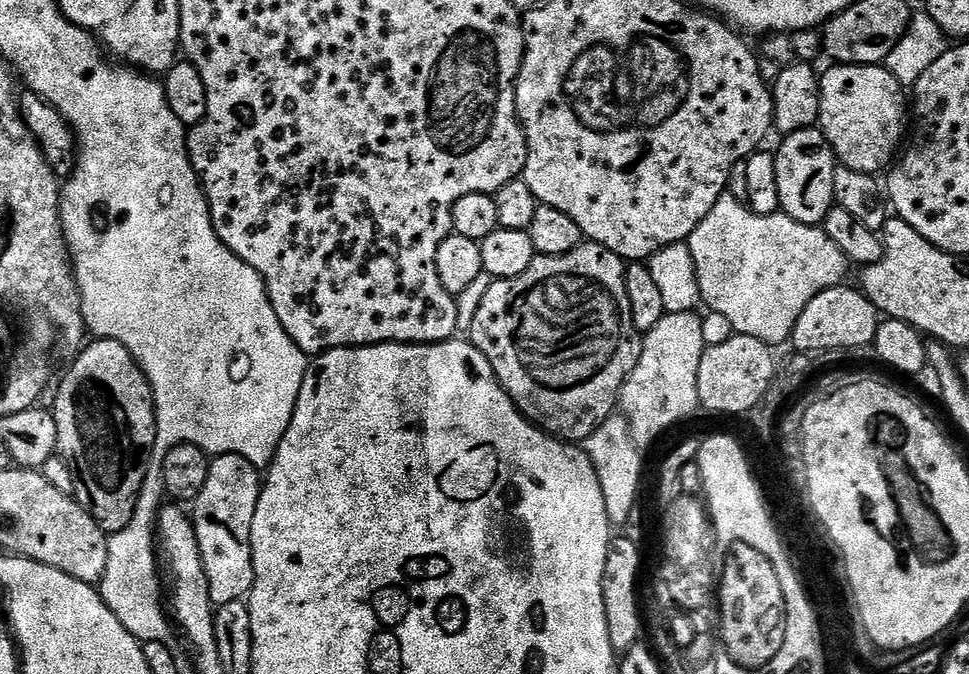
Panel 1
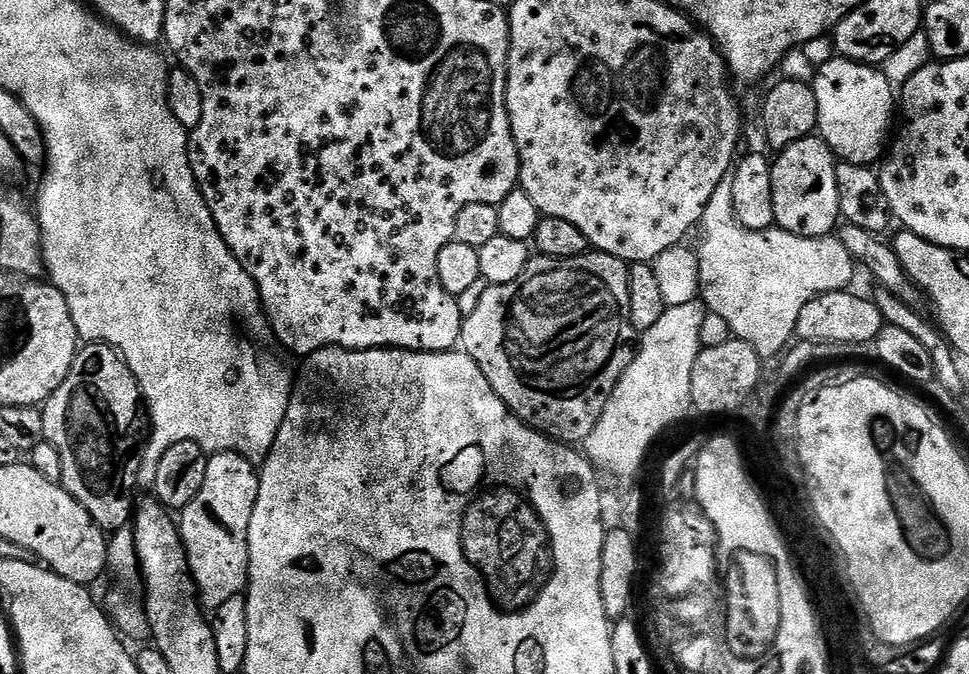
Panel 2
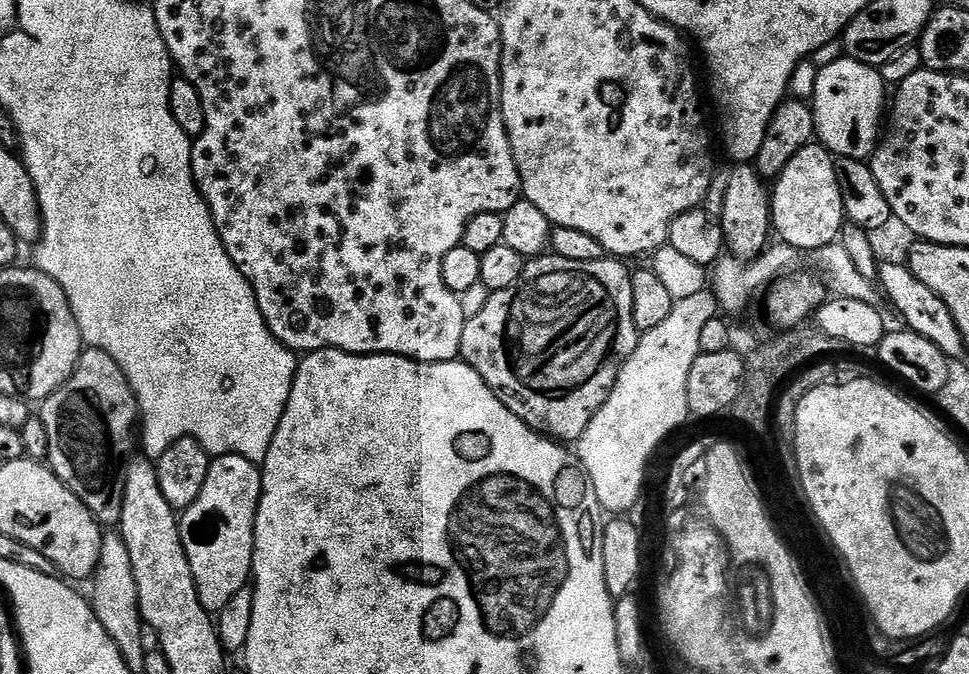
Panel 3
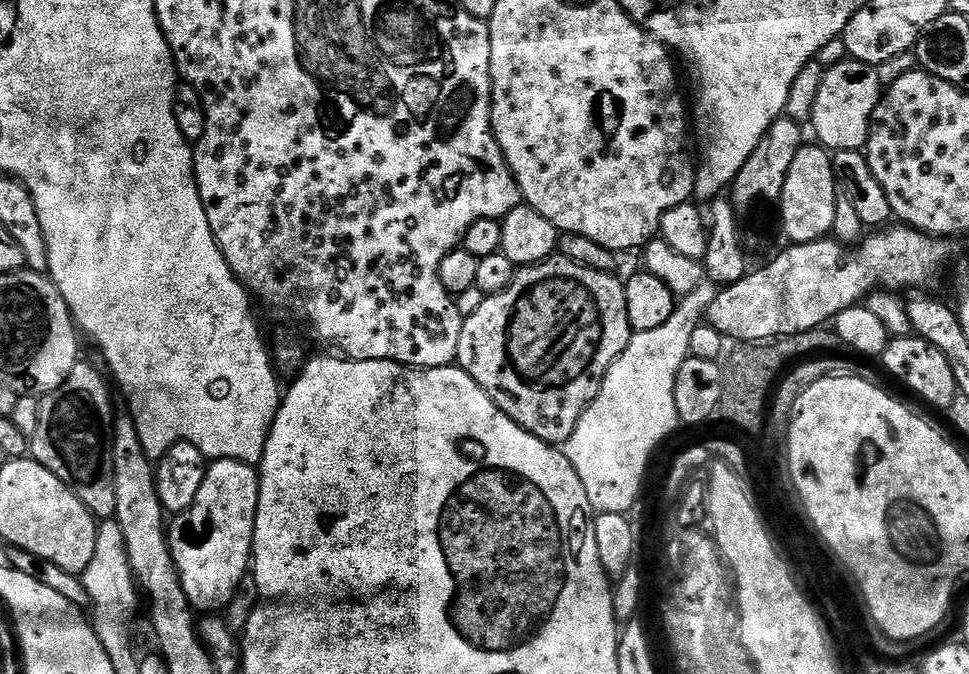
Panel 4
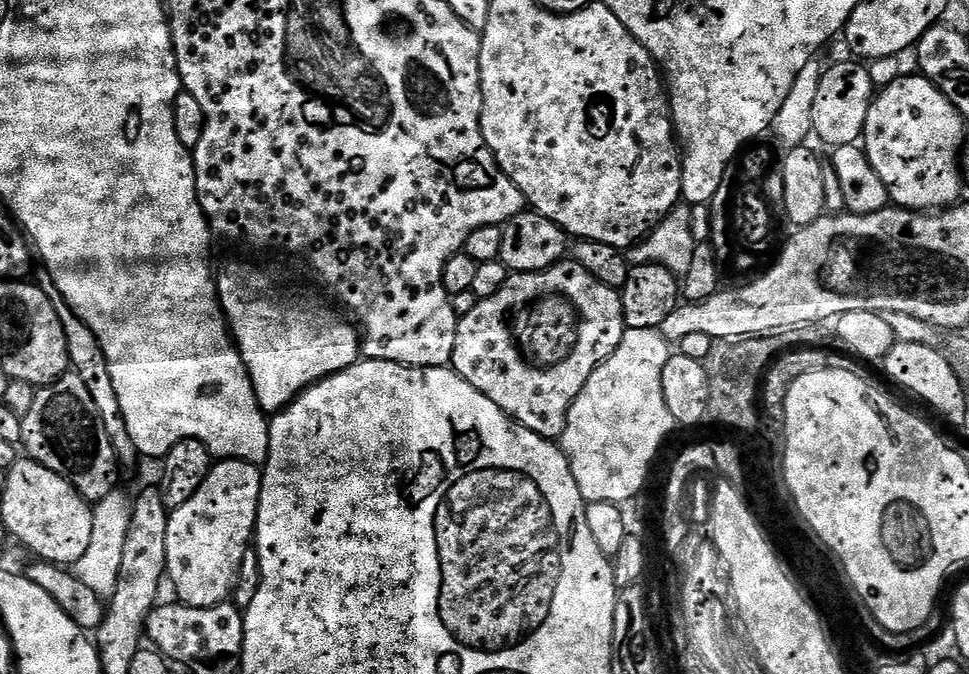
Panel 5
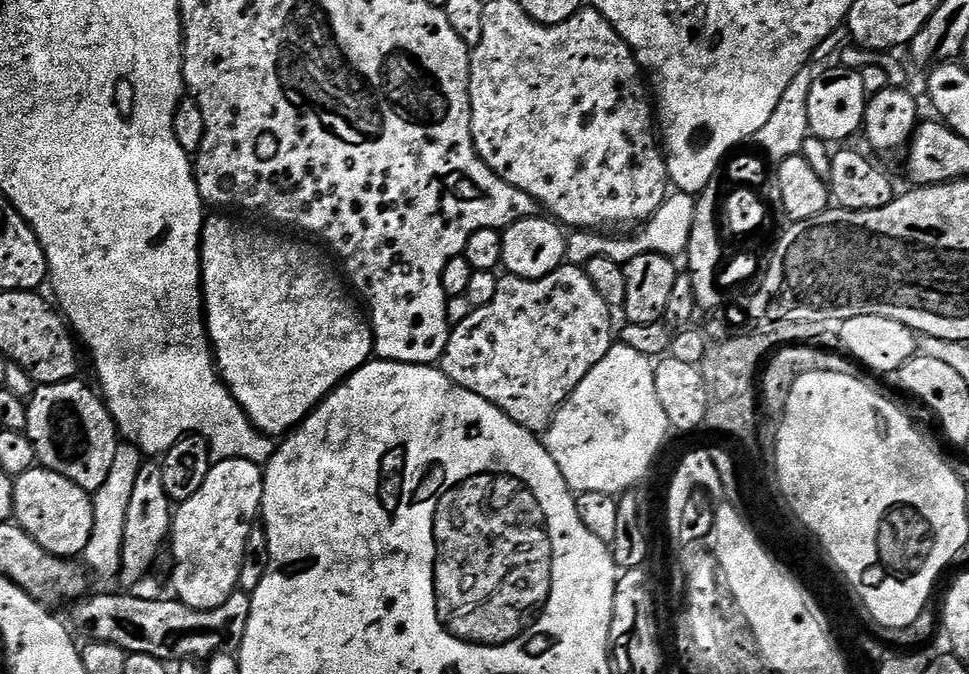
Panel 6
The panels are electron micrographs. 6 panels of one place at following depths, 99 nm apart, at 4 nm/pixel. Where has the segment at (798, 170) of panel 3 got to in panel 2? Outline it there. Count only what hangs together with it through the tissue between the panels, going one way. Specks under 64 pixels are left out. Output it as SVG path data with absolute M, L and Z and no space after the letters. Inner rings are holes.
M813 134L794 142L777 156L780 157L775 157L772 166L775 227L806 238L833 235L842 220L836 153L819 135Z

